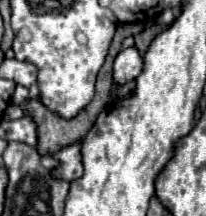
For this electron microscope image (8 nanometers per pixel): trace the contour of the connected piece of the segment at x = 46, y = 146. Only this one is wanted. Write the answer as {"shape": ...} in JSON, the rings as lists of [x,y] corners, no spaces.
{"shape":[[[120,24],[120,26],[116,28],[116,34],[114,34],[114,40],[112,40],[112,46],[110,46],[110,54],[108,54],[108,58],[106,58],[102,70],[98,72],[96,96],[94,96],[94,100],[92,100],[82,112],[78,112],[78,116],[66,120],[66,118],[62,118],[62,116],[58,116],[58,114],[54,114],[54,112],[50,112],[50,110],[42,104],[40,96],[28,100],[26,110],[28,110],[28,114],[34,118],[34,122],[38,124],[38,152],[40,152],[40,154],[54,154],[54,152],[58,152],[62,146],[74,144],[74,142],[78,142],[78,140],[82,140],[82,138],[86,136],[86,132],[92,128],[96,116],[100,114],[100,110],[106,106],[106,102],[108,102],[108,98],[110,98],[110,90],[112,90],[112,84],[114,84],[114,78],[112,78],[112,62],[114,62],[116,54],[118,54],[120,48],[122,48],[122,40],[124,40],[126,36],[134,36],[138,30],[140,30],[138,24]]]}

